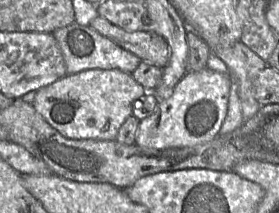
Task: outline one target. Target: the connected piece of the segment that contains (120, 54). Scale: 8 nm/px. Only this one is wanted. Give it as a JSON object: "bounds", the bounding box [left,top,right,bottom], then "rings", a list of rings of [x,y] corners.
{"bounds":[52,22,141,74],"rings":[[[74,22],[55,30],[52,34],[62,51],[68,74],[76,74],[88,69],[119,69],[123,72],[132,73],[141,62],[135,54],[101,35],[91,26],[82,26]]]}

